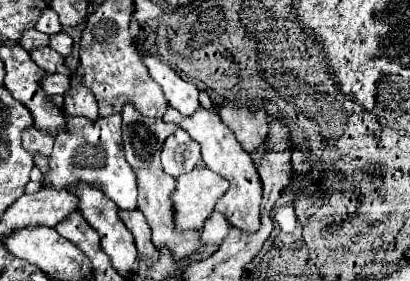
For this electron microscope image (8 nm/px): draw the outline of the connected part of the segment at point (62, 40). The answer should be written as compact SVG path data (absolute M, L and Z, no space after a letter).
M56 34L56 36L50 36L50 48L54 48L58 54L62 56L70 56L72 52L72 38L68 34Z

